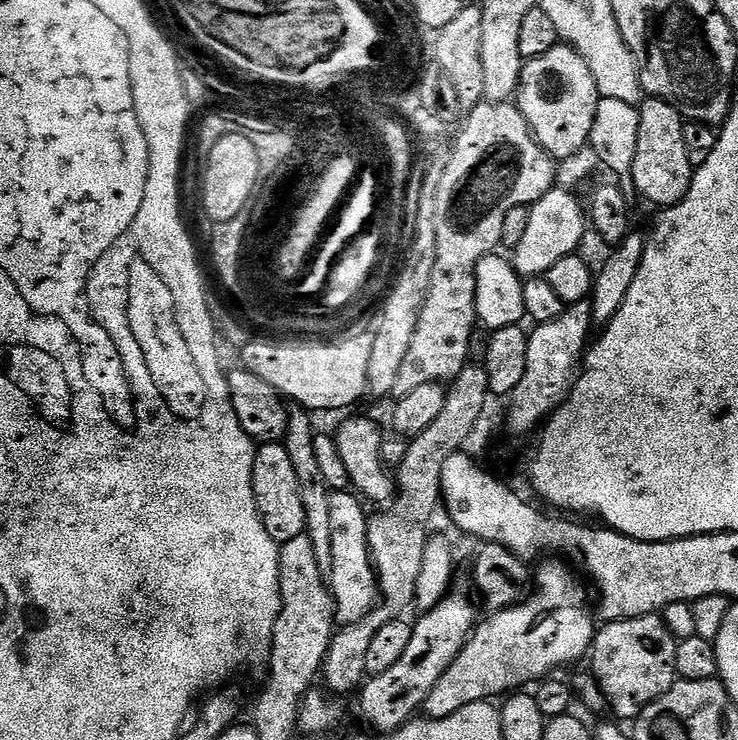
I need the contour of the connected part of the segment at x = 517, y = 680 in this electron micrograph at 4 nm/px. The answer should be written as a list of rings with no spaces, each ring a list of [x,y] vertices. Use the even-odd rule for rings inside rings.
[[[563,563],[543,564],[537,572],[535,569],[534,587],[519,604],[485,615],[485,620],[483,617],[477,623],[450,670],[430,690],[430,698],[426,698],[422,709],[427,719],[450,718],[462,706],[483,704],[496,698],[492,696],[515,693],[528,686],[524,684],[535,685],[555,673],[555,668],[589,655],[598,624],[593,609],[588,609],[589,589],[585,581],[575,571],[567,572]]]

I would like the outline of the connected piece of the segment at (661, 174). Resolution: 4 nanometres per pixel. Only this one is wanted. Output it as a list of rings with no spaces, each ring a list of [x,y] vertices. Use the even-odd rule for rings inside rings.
[[[645,99],[639,105],[638,146],[634,155],[632,178],[639,195],[661,209],[680,203],[692,185],[693,169],[690,158],[686,158],[686,146],[682,130],[686,123],[674,106],[664,100]]]

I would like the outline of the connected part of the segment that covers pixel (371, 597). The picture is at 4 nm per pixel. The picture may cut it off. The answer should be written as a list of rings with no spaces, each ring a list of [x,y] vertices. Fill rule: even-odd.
[[[336,490],[330,498],[330,523],[334,530],[334,562],[330,573],[332,597],[336,599],[337,625],[357,624],[370,610],[374,610],[381,597],[380,583],[376,580],[376,567],[368,549],[368,517],[365,501],[355,491]]]

